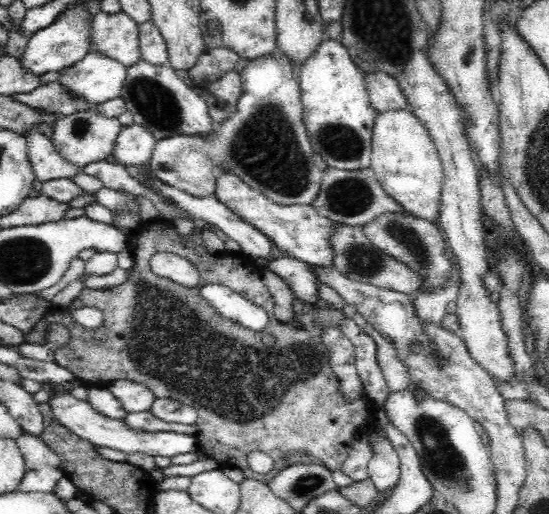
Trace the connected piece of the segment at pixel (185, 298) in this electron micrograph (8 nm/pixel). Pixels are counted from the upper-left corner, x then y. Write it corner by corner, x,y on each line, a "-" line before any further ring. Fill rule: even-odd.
162,218
140,224
128,235
128,250
134,257
136,272
129,271
128,280
122,286
111,289
89,290
84,288
80,295
69,305
68,309
60,309
54,305
47,314
24,335
25,343
43,344
50,321
63,322
74,335
73,343
64,346
54,353
54,362
72,372
75,378
86,385
105,388
115,380
132,380
147,386
157,399
173,399
182,402
198,411
196,426
197,441
200,451
208,454
221,464
242,464
236,466
243,471
245,478
263,483
272,480
282,468
288,466
288,456
293,451
305,451
314,455
331,471
341,470
353,445
353,438
360,433
371,433
374,426
371,422
371,410
377,405
370,400
366,392
360,390
354,401
348,401
341,388
338,377
329,365
330,352
322,345
322,332
326,328
340,328
345,312
322,309
308,305
299,299
293,303
295,318
282,323
275,318
274,298
263,284
261,268
254,258
240,253
210,252
204,246
203,231
195,229
189,234
180,234
176,225
-
186,240
193,240
193,246
187,246
-
156,252
172,252
182,255
198,270
201,280
196,287
180,286
172,280
161,278
151,272
149,260
-
208,284
222,284
233,292
240,294
255,306
260,306
269,317
267,326
259,332
242,326
239,322
228,320
208,304
200,290
-
84,306
96,307
104,313
104,322
96,330
86,330
76,322
72,322
74,310
-
272,333
276,337
275,346
264,346
262,336
-
254,450
268,454
274,460
274,468
268,474
256,474
248,468
246,456

